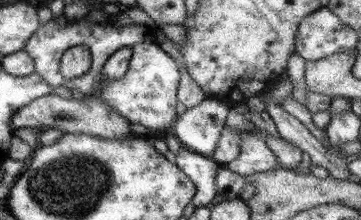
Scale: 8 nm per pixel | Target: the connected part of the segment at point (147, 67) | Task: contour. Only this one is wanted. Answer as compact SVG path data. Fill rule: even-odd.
M53 17L41 24L40 28L27 40L24 51L26 51L34 62L35 73L39 74L54 90L57 86L74 89L78 88L84 95L92 95L106 101L111 109L117 110L117 113L127 118L132 124L142 124L148 129L167 130L176 116L176 104L178 104L177 92L179 89L179 80L181 70L178 62L174 60L156 41L156 27L150 24L111 24L111 19L102 24L89 23L85 17L70 19L67 25L62 26L56 23L56 17ZM83 46L88 48L91 54L91 68L82 76L76 78L66 78L60 73L60 62L62 55L70 48ZM128 47L131 49L131 60L129 61L128 71L122 75L122 78L108 79L105 64L108 63L108 57L112 56L117 50Z

